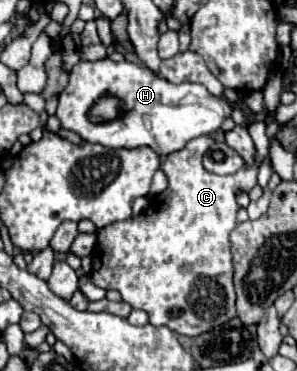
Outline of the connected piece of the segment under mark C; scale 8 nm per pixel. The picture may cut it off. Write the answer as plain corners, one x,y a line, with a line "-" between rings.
255,122
249,126
249,134
255,138
255,148
257,148
257,156
255,156
255,166
249,166
249,168
241,168
237,174
231,174
231,176
217,176
217,174
209,174
201,160
203,160
203,154
209,150
209,146
213,144
211,142
211,136
199,136
195,140
189,140
187,146
179,152
173,152
167,156
167,160
163,162
163,172
169,180
169,188
151,198
153,204
149,204
139,216
133,216
133,218
127,218
123,222
115,222
115,224
109,224
107,228
101,228
97,232
97,246
95,246
95,252
93,252
93,270
91,270
91,282
103,290
117,290
121,294
121,298
131,304
133,308
139,308
139,310
145,310
149,314
149,322
153,326
167,326
171,328
175,334
181,334
181,336
199,336
199,334
205,334
209,332
211,328
217,328
229,320
233,320
237,316
235,312
235,286
233,286
233,254
231,254
231,240
229,240
229,234
231,230
235,228
237,224
237,212
239,212
239,204
235,202
235,196
239,190
251,190
255,184
257,184
257,168
259,164
267,158
267,150
269,150
269,140
265,140
265,122

